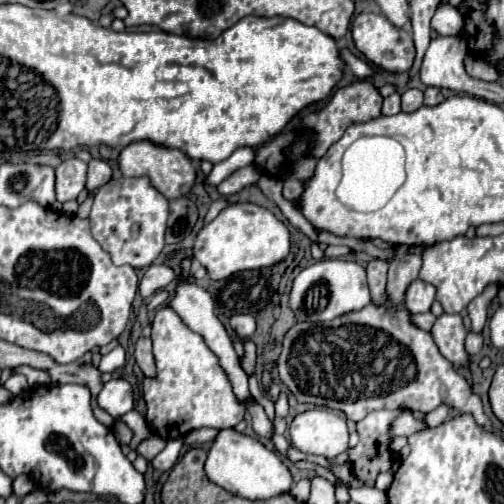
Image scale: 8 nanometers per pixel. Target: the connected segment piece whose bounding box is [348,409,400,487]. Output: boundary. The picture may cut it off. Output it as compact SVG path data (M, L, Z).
M380 409L380 411L372 411L370 415L366 415L362 421L356 423L356 431L360 435L360 443L352 449L348 449L348 455L350 455L350 463L352 463L352 469L356 473L358 479L364 481L364 485L374 485L374 479L380 471L388 471L392 467L392 461L394 461L394 455L390 451L390 423L396 419L396 415L400 413L400 409L396 411L388 411L388 409Z

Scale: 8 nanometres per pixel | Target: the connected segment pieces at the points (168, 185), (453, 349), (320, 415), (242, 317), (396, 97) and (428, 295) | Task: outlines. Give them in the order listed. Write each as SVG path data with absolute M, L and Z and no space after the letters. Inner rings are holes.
M134 141L134 143L126 145L120 151L118 165L120 165L120 171L122 171L124 177L142 177L142 175L146 175L152 181L152 185L166 199L176 199L176 197L186 195L190 191L190 187L194 185L194 179L196 179L196 169L194 169L190 157L184 151L170 149L170 147L164 147L164 145L156 145L152 141Z
M440 315L432 327L432 337L440 349L440 353L454 365L462 369L470 369L470 355L464 349L466 329L462 325L460 315Z
M316 406L294 417L290 425L292 445L308 455L334 459L348 449L348 426L341 411Z
M236 313L230 317L230 325L238 337L250 337L256 329L256 319L250 313Z
M392 93L390 97L384 99L382 113L384 115L396 115L396 113L400 113L400 93Z
M420 279L412 281L412 285L406 291L406 307L410 313L428 313L432 303L436 299L436 287L430 283L424 283Z

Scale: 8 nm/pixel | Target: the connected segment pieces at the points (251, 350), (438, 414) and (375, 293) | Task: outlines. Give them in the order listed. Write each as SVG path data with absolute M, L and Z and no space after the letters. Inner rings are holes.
M251 340L244 341L244 357L239 359L240 364L247 376L254 375L256 371L256 345Z
M440 405L440 407L436 407L434 411L426 413L424 419L422 419L422 423L424 423L428 429L434 429L434 427L438 427L438 425L442 425L442 423L446 421L446 415L448 415L448 407L446 407L446 405Z
M372 259L366 265L368 271L368 285L370 285L370 293L372 293L372 301L374 303L382 303L386 299L386 271L388 271L388 263L382 259Z

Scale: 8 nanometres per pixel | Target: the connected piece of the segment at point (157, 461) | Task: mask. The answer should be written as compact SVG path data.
M180 437L180 439L168 439L166 447L164 447L164 449L150 461L152 467L158 469L158 471L170 471L170 469L174 467L174 463L176 463L178 455L180 455L182 443L184 443L182 437Z

